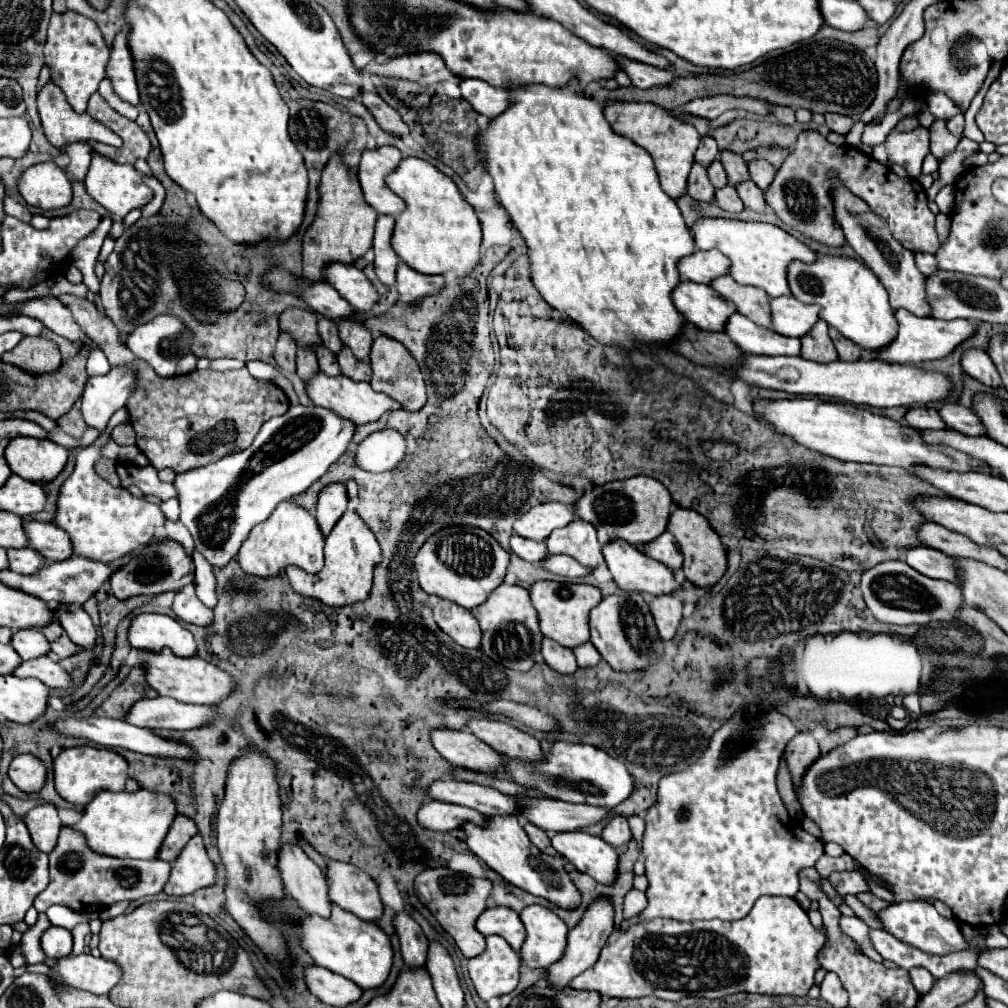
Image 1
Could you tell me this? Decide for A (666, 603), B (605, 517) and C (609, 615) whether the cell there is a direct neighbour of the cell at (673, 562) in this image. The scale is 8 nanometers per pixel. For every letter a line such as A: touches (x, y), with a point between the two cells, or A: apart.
A: apart
B: touches (655, 538)
C: apart

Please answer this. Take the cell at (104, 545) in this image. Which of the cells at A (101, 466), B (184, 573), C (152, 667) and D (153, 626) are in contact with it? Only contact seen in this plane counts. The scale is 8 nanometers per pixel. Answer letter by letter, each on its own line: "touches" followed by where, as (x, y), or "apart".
A: touches (102, 476)
B: touches (147, 544)
C: apart
D: apart

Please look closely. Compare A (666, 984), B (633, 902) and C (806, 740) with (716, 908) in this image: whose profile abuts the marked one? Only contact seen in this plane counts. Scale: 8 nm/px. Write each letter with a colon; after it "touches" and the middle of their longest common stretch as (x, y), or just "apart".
A: touches (707, 919)
B: touches (641, 910)
C: touches (790, 740)

